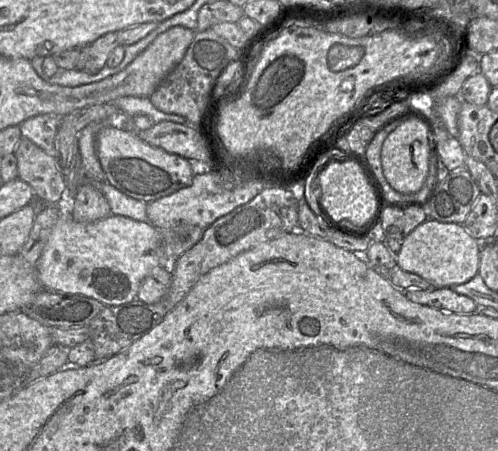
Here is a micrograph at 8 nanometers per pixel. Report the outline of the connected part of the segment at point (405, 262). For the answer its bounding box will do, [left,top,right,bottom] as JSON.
[396,219,482,288]

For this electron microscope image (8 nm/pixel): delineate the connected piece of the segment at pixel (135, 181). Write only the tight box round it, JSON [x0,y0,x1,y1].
[97,127,194,202]

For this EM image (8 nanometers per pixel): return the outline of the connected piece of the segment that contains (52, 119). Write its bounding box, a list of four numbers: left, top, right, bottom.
[20,114,60,157]

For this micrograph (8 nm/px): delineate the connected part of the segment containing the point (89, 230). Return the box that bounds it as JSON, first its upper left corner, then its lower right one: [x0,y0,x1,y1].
[35,206,174,306]

